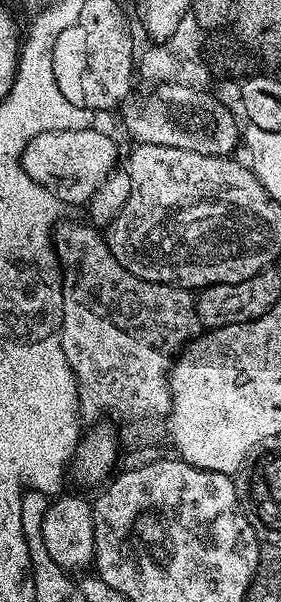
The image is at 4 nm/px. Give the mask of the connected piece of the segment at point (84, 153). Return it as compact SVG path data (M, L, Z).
M94 126L76 131L46 131L33 139L23 150L23 172L37 185L53 191L60 204L86 204L95 190L111 172L116 170L119 151L115 143L103 131Z

